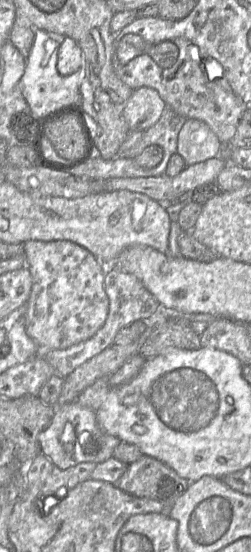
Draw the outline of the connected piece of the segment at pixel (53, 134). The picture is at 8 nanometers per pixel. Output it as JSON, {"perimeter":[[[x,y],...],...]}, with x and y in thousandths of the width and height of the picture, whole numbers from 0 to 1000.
{"perimeter":[[[259,207],[199,219],[175,232],[171,246],[195,254],[247,292],[307,292],[335,284],[355,270],[323,214],[299,207]]]}

